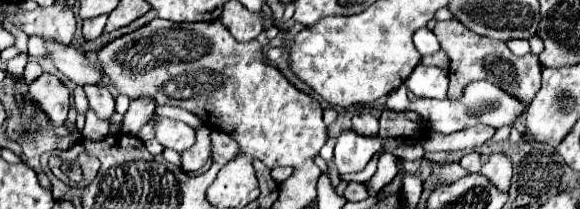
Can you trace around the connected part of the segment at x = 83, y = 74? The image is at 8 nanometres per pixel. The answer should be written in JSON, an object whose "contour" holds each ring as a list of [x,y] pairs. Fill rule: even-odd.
{"contour":[[[45,41],[47,57],[55,63],[55,67],[77,85],[99,83],[101,73],[93,69],[85,55],[79,55],[71,45],[57,45],[57,41]]]}

